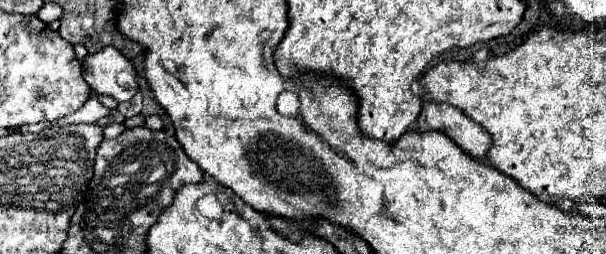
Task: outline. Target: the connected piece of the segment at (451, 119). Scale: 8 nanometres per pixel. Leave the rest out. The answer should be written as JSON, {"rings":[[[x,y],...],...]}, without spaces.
{"rings":[[[426,102],[416,120],[418,130],[440,130],[452,138],[468,156],[476,160],[486,160],[486,152],[492,146],[492,138],[480,124],[464,116],[458,108],[450,104]]]}

